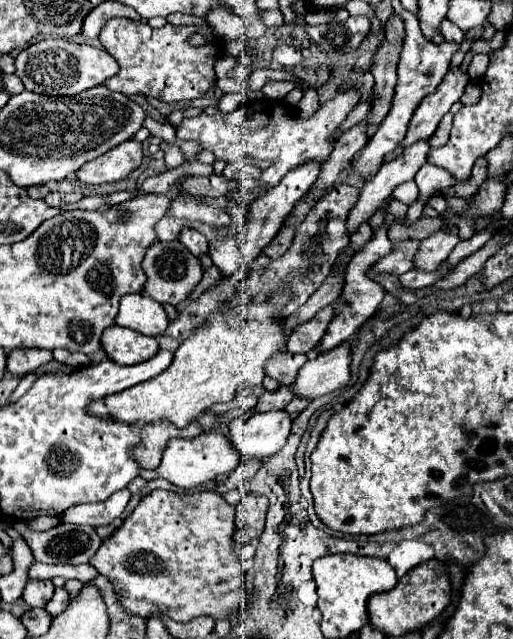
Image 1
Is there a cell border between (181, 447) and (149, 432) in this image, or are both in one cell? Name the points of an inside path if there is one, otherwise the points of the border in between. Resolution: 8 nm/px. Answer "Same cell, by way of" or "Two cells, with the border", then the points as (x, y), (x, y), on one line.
Two cells, with the border (144, 469), (155, 469), (159, 466), (166, 443), (171, 438), (194, 438), (204, 431)

